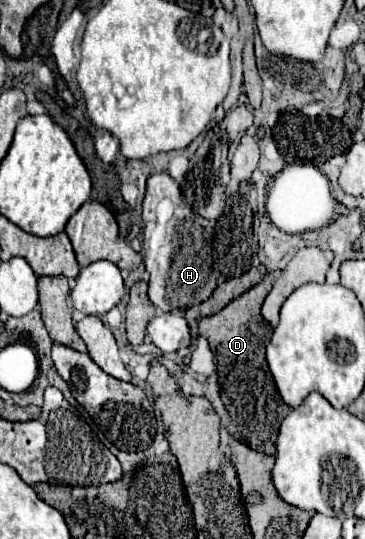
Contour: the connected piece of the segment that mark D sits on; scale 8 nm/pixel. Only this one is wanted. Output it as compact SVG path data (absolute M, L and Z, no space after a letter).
M268 275L250 291L228 303L220 313L198 321L198 335L208 339L210 351L214 353L216 359L220 395L222 401L226 403L226 411L232 417L232 423L228 427L230 435L266 455L276 453L278 427L282 419L290 413L290 407L280 399L280 393L276 391L272 373L268 371L264 357L266 337L272 335L272 327L264 323L260 307L272 285L274 277Z

